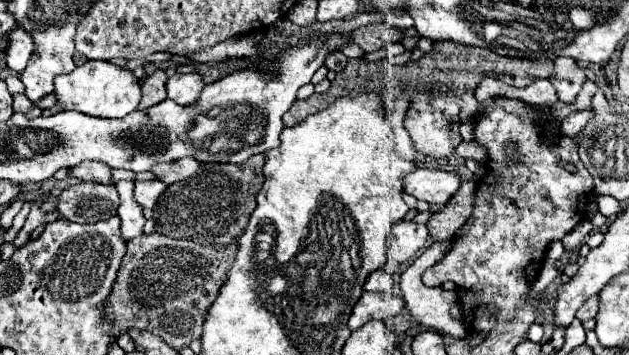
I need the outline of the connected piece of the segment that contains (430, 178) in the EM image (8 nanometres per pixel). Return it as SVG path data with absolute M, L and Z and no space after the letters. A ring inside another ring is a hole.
M418 168L416 172L406 176L404 190L418 200L446 204L460 188L462 180L454 172L434 170L434 168Z

